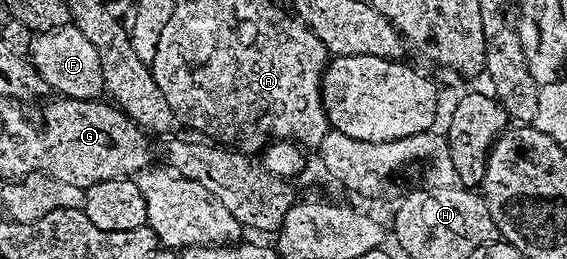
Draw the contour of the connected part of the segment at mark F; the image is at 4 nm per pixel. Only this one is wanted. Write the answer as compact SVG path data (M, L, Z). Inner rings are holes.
M73 24L45 34L36 34L32 41L30 57L34 68L46 80L49 91L57 95L96 100L105 93L102 60L99 59L98 51Z

